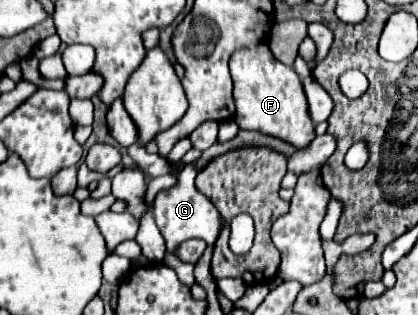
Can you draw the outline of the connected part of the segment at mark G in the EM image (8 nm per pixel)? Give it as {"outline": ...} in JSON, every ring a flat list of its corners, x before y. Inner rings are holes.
{"outline":[[187,164,183,166,183,170,179,172,179,182,177,186,169,188,167,190,161,190,155,200,153,200,153,216,155,216,155,222,157,222,157,228,161,230,165,242,167,242,167,254,163,258,163,264,167,264,169,268,173,268,179,276,179,280,187,286,193,286,195,280,193,280,193,264,185,264,181,262,179,258,175,258,175,250,181,242,189,240,189,238,201,238,205,240,207,244,213,244,221,232,221,216,219,212,215,210,215,206,211,204,211,200,207,196,203,196,197,188,195,188,195,176,197,176,197,170,195,170,195,164]]}

